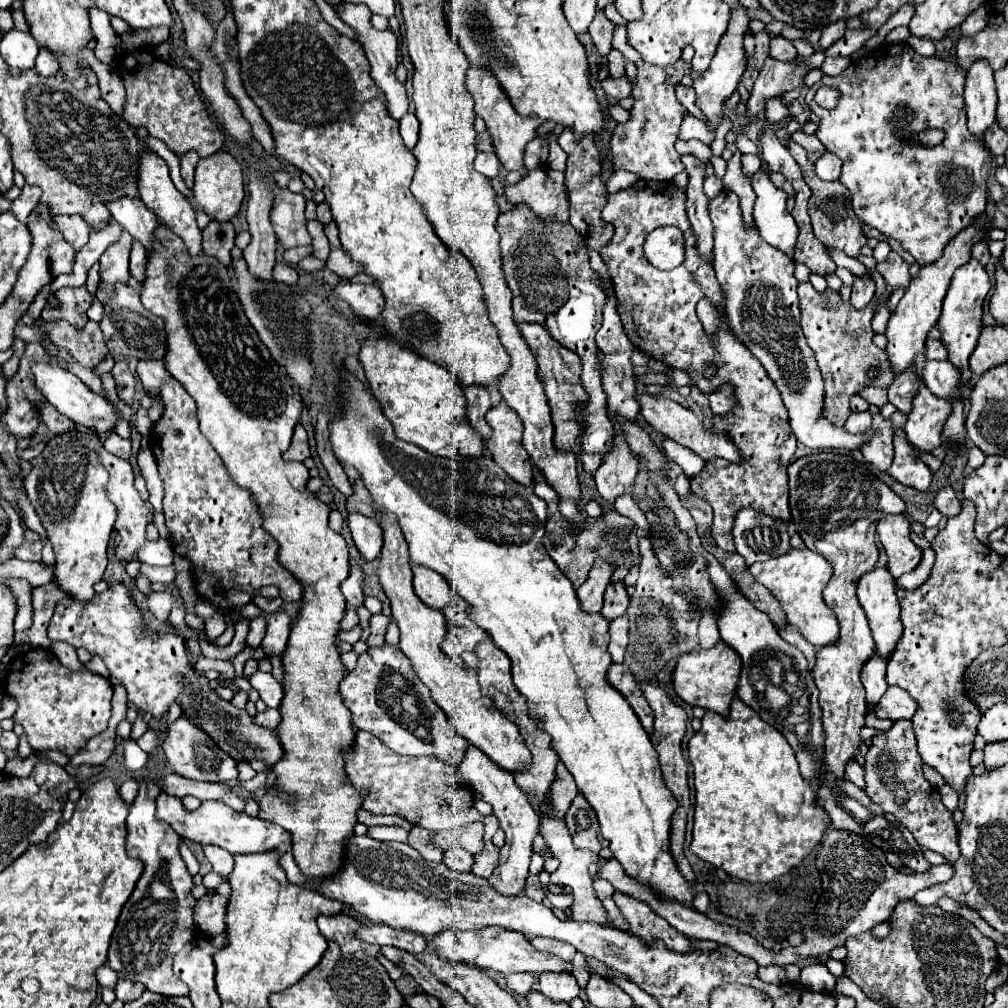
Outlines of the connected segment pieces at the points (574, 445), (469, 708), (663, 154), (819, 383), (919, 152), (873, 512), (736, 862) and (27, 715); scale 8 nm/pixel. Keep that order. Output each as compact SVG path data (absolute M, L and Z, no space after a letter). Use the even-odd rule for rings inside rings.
M520 323L520 333L526 339L528 347L536 355L538 363L538 375L540 381L544 383L544 391L548 397L548 405L552 409L552 421L554 421L554 445L562 451L574 451L576 457L582 453L580 447L580 435L582 435L582 401L586 401L586 391L580 383L580 371L582 371L582 361L576 353L570 353L564 345L558 345L546 333L546 329L538 323Z
M382 513L380 527L384 531L384 547L380 553L378 579L386 597L390 599L392 617L400 627L402 653L410 659L418 679L430 689L432 699L446 711L452 725L464 739L468 739L474 747L484 751L500 767L508 771L524 769L530 763L530 751L524 745L518 725L508 721L506 715L498 711L494 701L480 691L480 685L476 681L476 671L466 667L462 659L448 657L446 651L440 647L448 633L448 621L444 613L430 609L428 605L422 605L422 601L418 601L418 595L412 589L408 543L402 535L398 521L394 521L394 515Z
M636 61L636 79L632 81L630 93L634 99L630 119L626 123L618 123L610 137L612 171L624 169L646 181L670 181L676 173L684 171L680 155L674 149L674 141L678 139L682 119L688 111L678 103L674 89L686 73L690 73L690 65L684 61L676 61L676 65L670 67Z
M722 189L714 199L708 201L708 213L710 221L714 221L714 269L716 279L722 285L722 291L726 293L724 301L724 313L730 319L730 327L738 335L738 339L752 351L752 355L764 365L768 371L768 377L776 383L780 389L782 401L790 415L790 427L792 433L800 443L814 449L835 449L853 451L858 449L868 437L870 431L864 435L850 435L846 429L834 427L828 421L822 421L822 399L824 399L824 381L820 377L814 351L808 347L806 337L800 329L800 301L798 301L798 281L794 277L794 261L784 255L778 249L772 249L758 237L758 229L746 229L740 213L740 201L738 195L730 189Z
M882 43L864 57L852 61L840 75L824 75L806 93L806 103L818 115L818 139L828 151L834 151L844 163L840 183L852 193L852 205L860 221L876 227L886 237L898 239L918 265L934 263L942 257L946 243L972 223L986 205L986 177L992 169L992 157L984 141L974 137L966 127L964 111L964 77L966 71L958 63L938 57L922 57L908 43ZM820 85L838 89L838 105L834 109L818 107L814 101ZM924 129L942 129L946 133L938 147L908 145L898 137L920 133Z
M836 451L812 453L796 459L788 469L788 479L794 531L802 537L808 549L818 551L834 565L834 573L824 589L824 601L838 619L840 637L834 645L826 645L816 651L812 675L820 691L818 699L826 735L824 765L836 779L844 779L844 769L860 747L860 729L864 727L864 717L868 713L860 683L860 669L874 653L874 639L858 603L856 587L860 577L872 571L878 561L878 547L874 541L876 523L886 515L904 513L904 501L886 483L882 483L866 467L866 463Z
M738 697L732 701L728 717L706 711L700 731L694 733L694 737L688 741L688 757L694 765L696 787L690 849L702 861L724 869L736 879L768 883L796 867L822 841L826 833L822 815L826 811L816 805L816 795L810 783L802 779L792 747L774 727L764 723L758 713Z
M32 649L12 661L6 677L6 695L18 701L14 723L24 727L34 749L56 749L74 755L90 737L108 727L112 699L108 679L90 671L72 673L48 649Z

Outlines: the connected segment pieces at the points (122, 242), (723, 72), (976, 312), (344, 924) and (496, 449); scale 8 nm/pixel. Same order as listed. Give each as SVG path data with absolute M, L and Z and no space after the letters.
M122 231L122 237L106 249L106 253L100 257L100 287L98 287L98 299L108 301L114 293L114 285L126 283L130 279L128 273L128 255L130 255L132 237L130 233Z
M736 7L732 9L730 13L730 25L726 29L726 33L722 35L722 41L718 43L718 49L716 49L716 55L712 57L710 61L710 67L702 73L700 79L694 79L692 81L692 87L696 91L696 105L704 111L704 115L708 117L708 129L710 131L716 131L716 127L720 125L720 117L722 117L722 103L724 99L734 93L744 69L746 69L746 55L744 55L744 45L742 45L742 39L744 39L744 33L748 31L748 13L744 7Z
M970 259L966 265L956 269L950 289L944 297L944 309L938 319L938 329L942 333L940 339L948 349L948 361L960 371L962 385L970 385L972 377L974 377L974 373L968 367L968 357L974 351L980 331L982 331L982 305L984 305L984 299L986 299L990 287L992 285L990 285L986 269L976 259Z
M338 913L334 917L318 917L318 927L328 941L338 943L342 953L354 953L358 949L364 949L370 957L376 957L376 953L380 949L378 945L364 943L362 939L356 937L360 921L346 915L346 913Z
M500 401L498 405L490 407L490 411L486 413L486 421L492 429L490 437L486 439L486 449L492 453L492 459L518 483L532 487L532 465L530 465L530 457L526 453L526 449L522 447L522 421L520 417L514 413L514 409L510 409L504 401Z

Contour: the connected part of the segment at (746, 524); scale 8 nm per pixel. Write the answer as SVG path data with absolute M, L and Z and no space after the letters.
M740 509L734 519L732 539L750 567L756 561L768 561L790 549L788 525L754 509Z

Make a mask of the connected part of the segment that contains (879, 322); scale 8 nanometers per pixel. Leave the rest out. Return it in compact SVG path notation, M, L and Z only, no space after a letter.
M886 299L880 301L878 313L874 315L874 321L872 321L874 333L884 333L886 331L886 325L888 325L888 319L890 319L890 313L888 313L888 309L882 309L882 303L886 303Z

